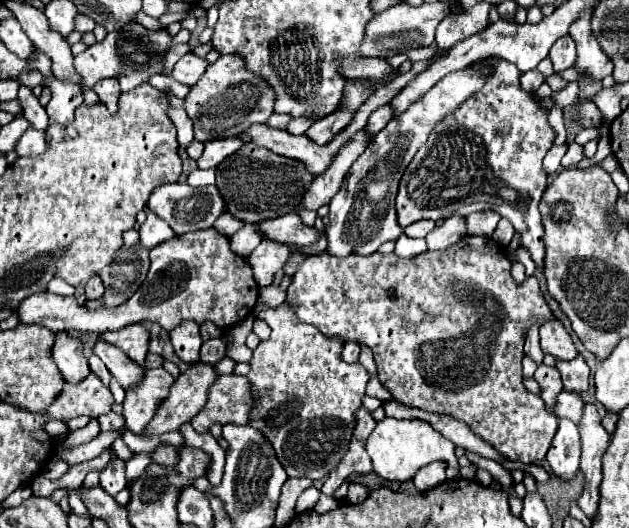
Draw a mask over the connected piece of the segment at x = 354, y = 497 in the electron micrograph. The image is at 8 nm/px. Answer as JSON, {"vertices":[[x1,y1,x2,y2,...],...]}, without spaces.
{"vertices":[[349,484,349,492,347,492,347,500,349,502,361,502,367,496,367,488,361,484]]}

